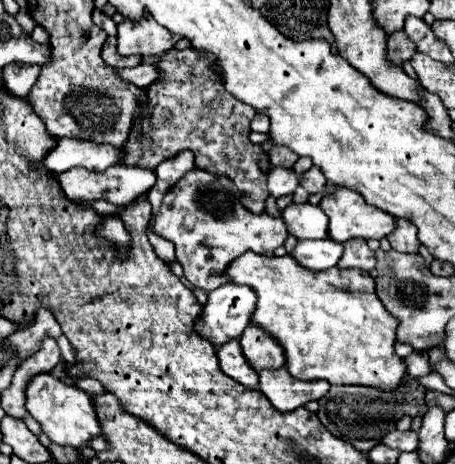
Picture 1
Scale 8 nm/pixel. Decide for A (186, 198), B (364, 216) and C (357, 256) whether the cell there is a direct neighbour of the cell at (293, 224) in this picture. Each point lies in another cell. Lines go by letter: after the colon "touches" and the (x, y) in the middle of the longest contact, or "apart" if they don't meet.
A: touches (286, 225)
B: touches (326, 218)
C: apart

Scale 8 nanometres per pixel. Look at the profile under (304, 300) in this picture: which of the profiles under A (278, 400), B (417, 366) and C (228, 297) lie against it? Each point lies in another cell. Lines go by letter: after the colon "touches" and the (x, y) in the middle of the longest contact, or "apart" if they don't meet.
A: touches (306, 379)
B: touches (405, 368)
C: touches (253, 293)

